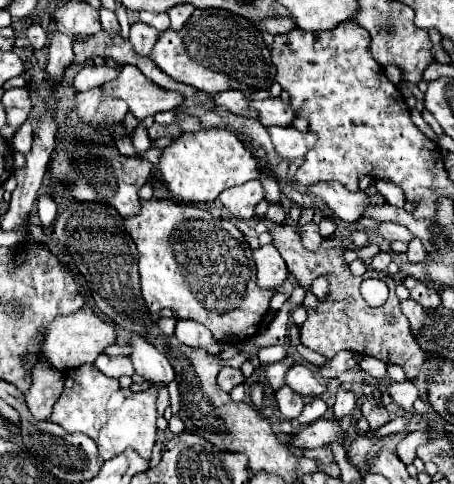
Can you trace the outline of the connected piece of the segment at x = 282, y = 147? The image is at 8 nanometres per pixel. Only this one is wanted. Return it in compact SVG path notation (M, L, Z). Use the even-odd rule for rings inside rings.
M271 126L267 128L267 132L271 134L275 150L289 162L293 162L299 156L305 156L317 142L317 136L313 132L299 132L295 128Z

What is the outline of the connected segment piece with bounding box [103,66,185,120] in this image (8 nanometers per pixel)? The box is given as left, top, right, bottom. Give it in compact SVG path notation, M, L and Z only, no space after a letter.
M123 66L119 76L103 84L103 88L105 94L125 100L129 110L139 120L145 120L147 116L153 116L157 112L173 110L185 100L179 92L165 90L145 78L135 66Z

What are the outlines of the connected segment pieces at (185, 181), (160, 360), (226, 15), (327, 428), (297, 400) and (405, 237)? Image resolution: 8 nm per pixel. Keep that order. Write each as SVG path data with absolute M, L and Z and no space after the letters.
M203 128L193 134L183 134L179 140L165 148L153 176L165 184L169 194L181 202L211 202L223 190L257 180L261 166L255 156L237 140L235 132L223 128Z
M131 336L129 344L133 346L131 360L135 366L135 372L139 376L143 376L147 382L169 384L175 378L175 372L173 372L169 360L161 352L157 352L145 338Z
M195 10L195 16L189 18L179 32L165 30L159 36L159 42L155 44L151 52L151 60L173 80L189 84L197 90L203 90L207 94L217 94L223 90L239 90L245 94L251 94L255 90L269 90L275 82L275 68L271 62L269 48L265 46L261 32L243 16L231 14L227 10Z
M315 420L313 424L307 424L305 428L301 428L289 442L291 448L297 448L297 446L313 446L313 448L319 448L321 444L329 444L329 442L335 442L337 438L341 440L347 440L351 438L349 434L339 434L339 422L335 420Z
M283 386L281 390L277 390L275 394L277 400L277 406L279 407L279 412L283 414L283 418L287 420L293 420L293 418L299 418L299 414L303 412L303 402L302 396L295 394L291 388Z
M383 222L377 232L385 238L385 240L401 240L401 242L411 242L413 240L413 234L405 228L405 226L399 226L399 224L389 224L389 222Z

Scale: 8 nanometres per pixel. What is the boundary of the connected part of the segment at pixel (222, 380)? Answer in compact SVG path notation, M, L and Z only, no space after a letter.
M229 366L221 368L221 372L219 372L219 376L217 376L217 384L219 384L219 388L225 390L225 392L231 392L237 384L243 384L243 382L245 382L243 372L241 372L241 370L235 370L235 368L229 368Z

